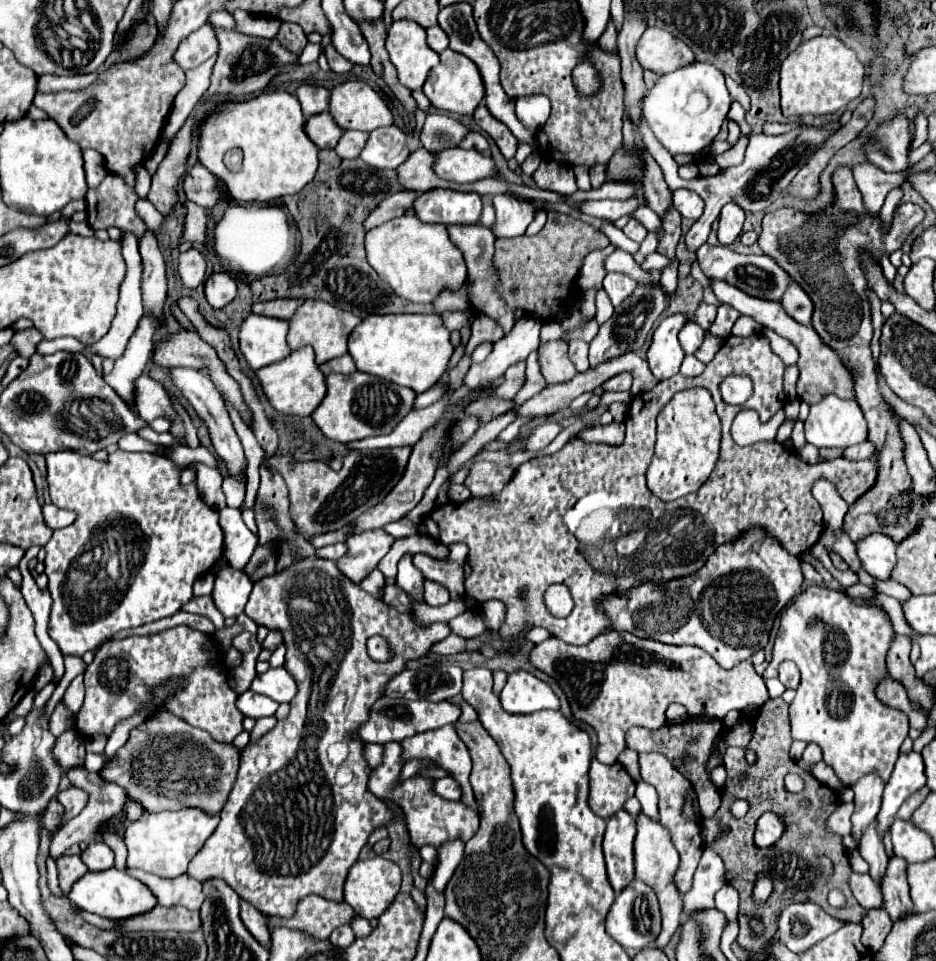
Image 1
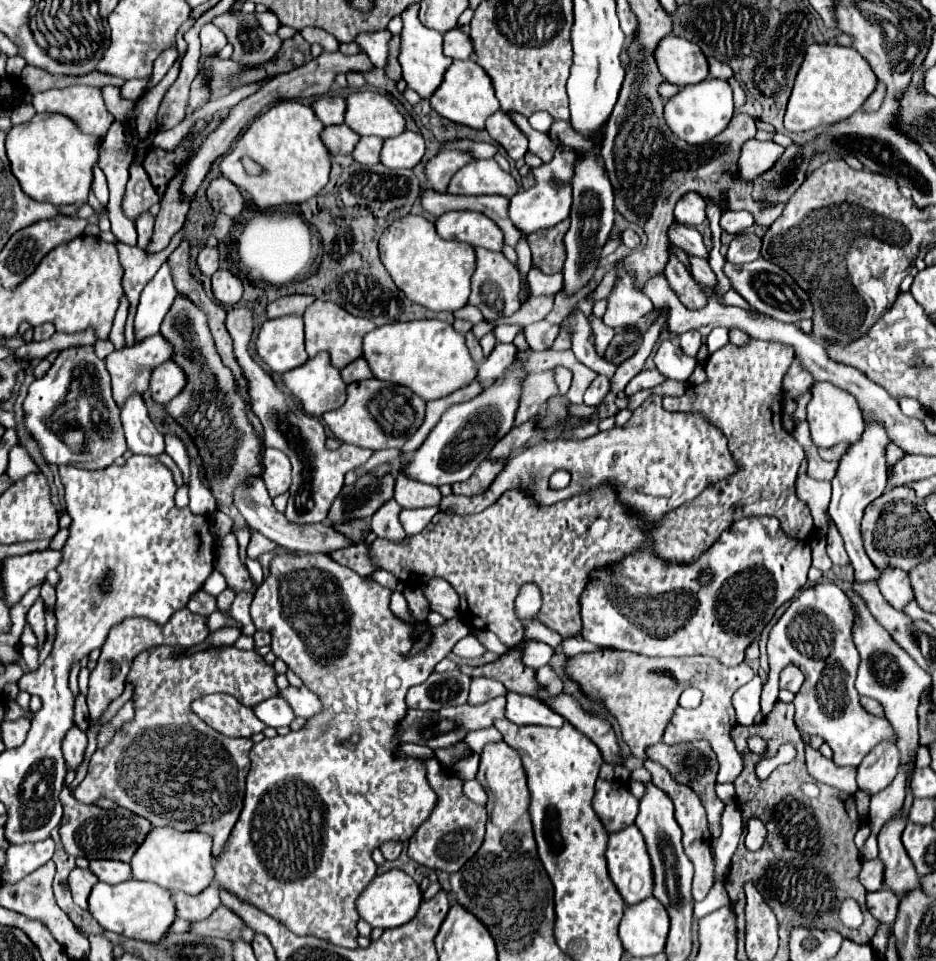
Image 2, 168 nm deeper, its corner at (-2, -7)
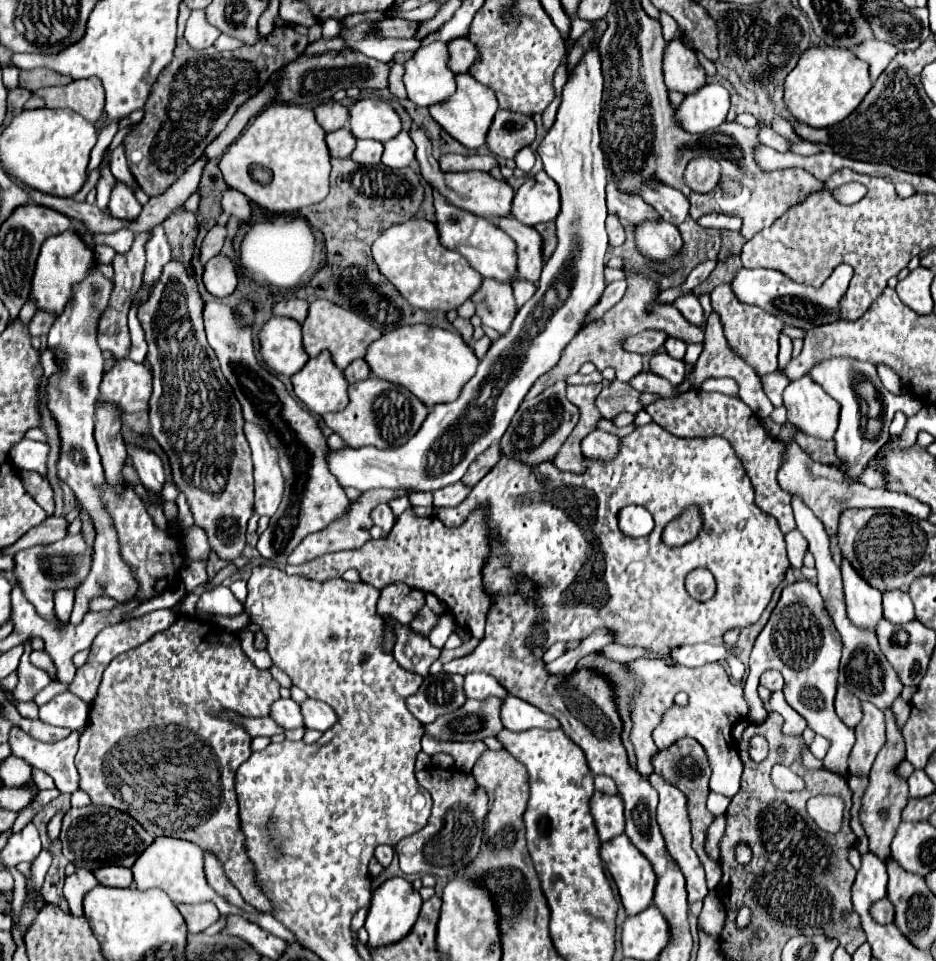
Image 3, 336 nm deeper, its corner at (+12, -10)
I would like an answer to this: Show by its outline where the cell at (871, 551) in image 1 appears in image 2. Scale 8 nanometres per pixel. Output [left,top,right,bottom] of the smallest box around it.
[876,566,914,610]

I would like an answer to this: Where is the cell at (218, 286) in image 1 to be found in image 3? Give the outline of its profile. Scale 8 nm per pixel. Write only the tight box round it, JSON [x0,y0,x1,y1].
[204,255,238,299]

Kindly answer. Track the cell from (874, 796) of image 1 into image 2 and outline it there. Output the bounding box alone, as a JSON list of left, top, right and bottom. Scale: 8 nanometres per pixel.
[858,744,898,796]

